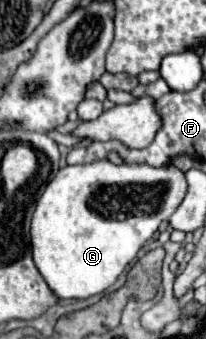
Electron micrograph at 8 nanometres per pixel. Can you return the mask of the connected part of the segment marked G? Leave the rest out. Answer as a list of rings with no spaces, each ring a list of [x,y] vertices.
[[[102,160],[94,164],[66,166],[46,186],[32,216],[30,244],[34,264],[58,298],[78,300],[96,296],[116,282],[116,278],[124,272],[124,268],[138,254],[144,242],[154,236],[160,222],[172,216],[184,194],[186,178],[184,172],[178,170],[174,164],[162,168],[154,168],[148,164],[116,166],[108,160]]]

